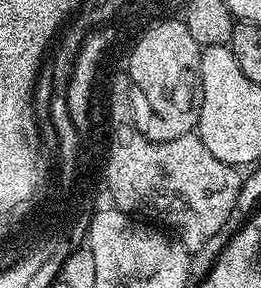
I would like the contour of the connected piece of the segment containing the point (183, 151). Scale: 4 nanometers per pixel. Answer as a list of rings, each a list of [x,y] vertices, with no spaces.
[[[191,132],[179,139],[154,144],[141,138],[114,141],[106,190],[108,196],[114,196],[125,206],[125,213],[156,223],[186,249],[194,251],[201,249],[228,222],[242,180],[243,173],[238,166],[215,159],[203,147],[196,132]]]

